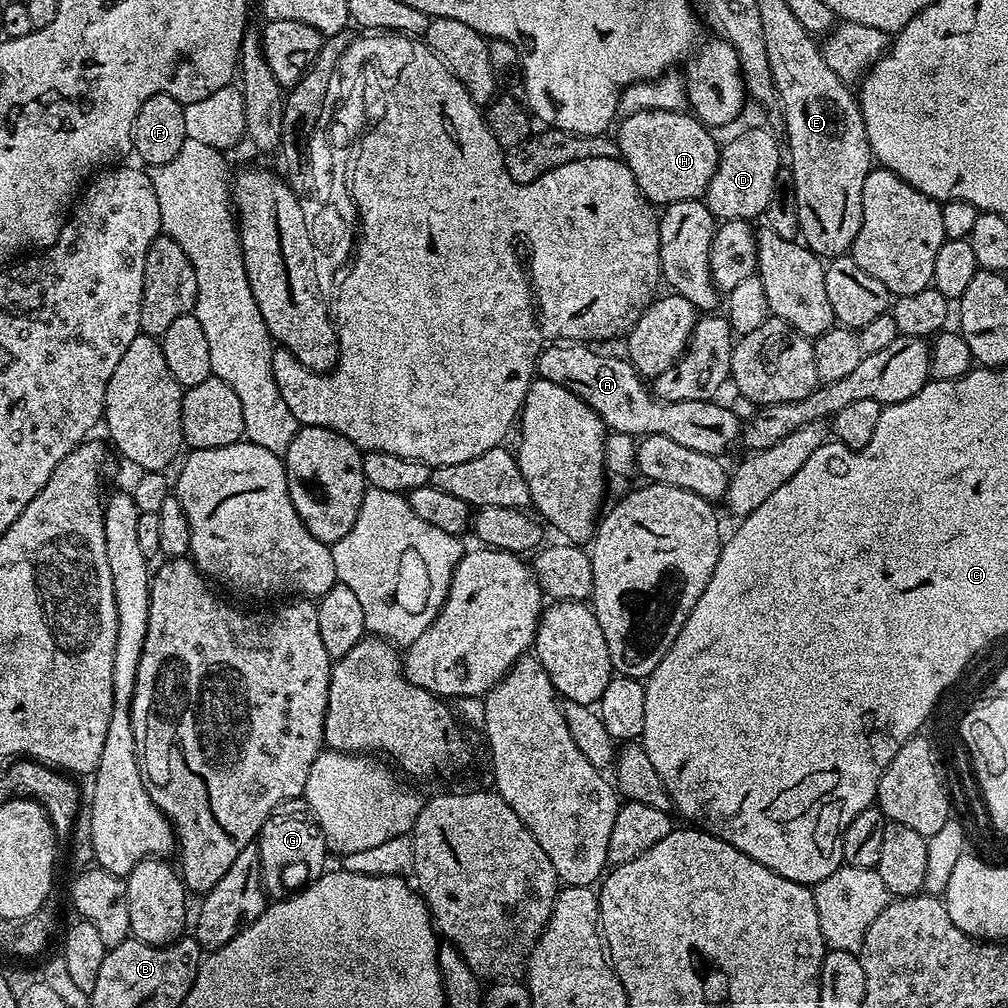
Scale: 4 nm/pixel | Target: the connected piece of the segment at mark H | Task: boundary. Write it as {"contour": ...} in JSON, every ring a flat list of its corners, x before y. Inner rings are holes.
{"contour":[[648,108,645,112,630,112,619,121,620,133,616,136,616,144,620,147,619,159,634,174,634,182,642,190,642,194,653,206,667,206,674,202,699,200,707,193,710,178,718,170,721,145,716,144,713,133,707,124,696,119,695,115,684,110,670,112,661,108]]}

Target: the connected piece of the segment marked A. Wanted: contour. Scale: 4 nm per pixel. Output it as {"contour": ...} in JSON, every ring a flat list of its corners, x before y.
{"contour":[[552,342,541,347,540,356,536,359,536,371,539,379,549,380,566,390,570,390,586,406,590,406,604,423,605,429,622,434,630,434,637,438,645,436,665,436,678,442,678,446,686,446,686,450,698,450,698,454,710,454,723,457,723,452,742,436,742,420,739,420,726,405,716,400,691,400,690,402,666,402,657,400,652,395,649,385,645,383,639,372,628,363,623,355,603,356,600,352,591,352,584,342]]}

